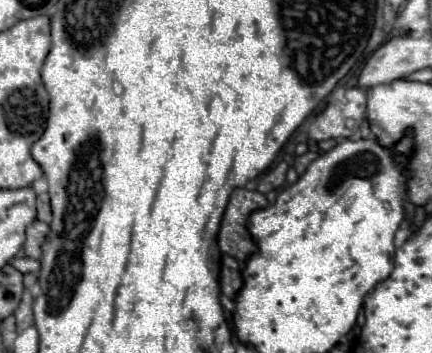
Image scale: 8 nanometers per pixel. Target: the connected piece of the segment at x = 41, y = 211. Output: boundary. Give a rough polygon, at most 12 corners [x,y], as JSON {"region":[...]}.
{"region":[[49,195],[37,197],[37,219],[51,223]]}

